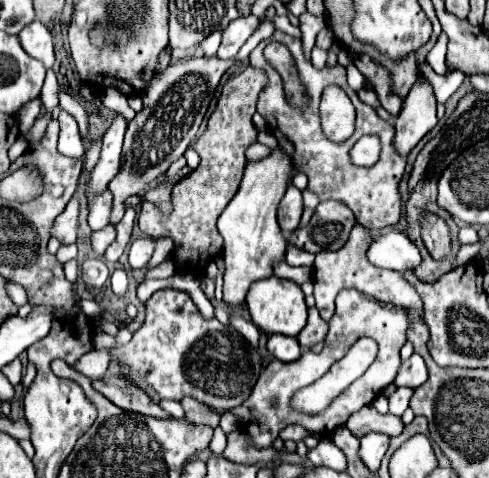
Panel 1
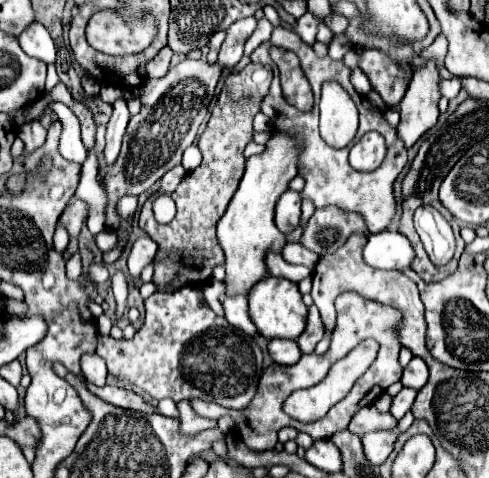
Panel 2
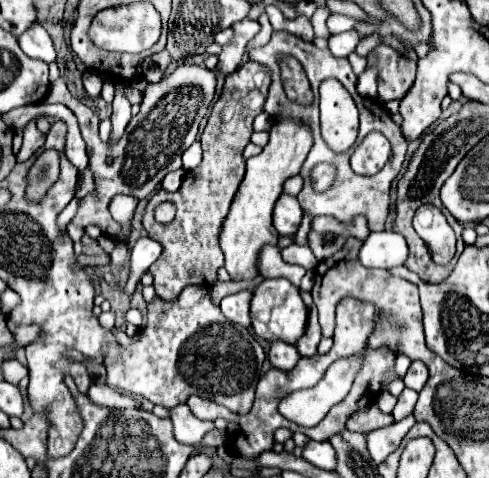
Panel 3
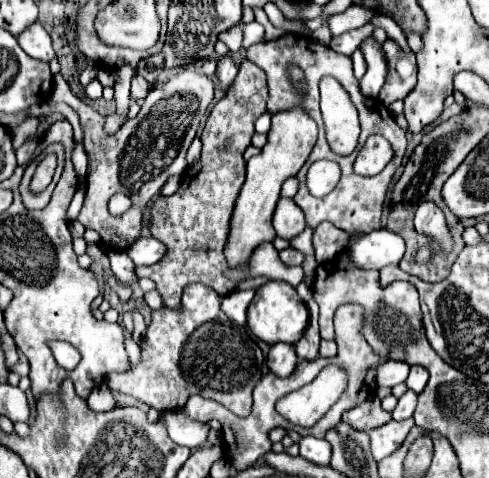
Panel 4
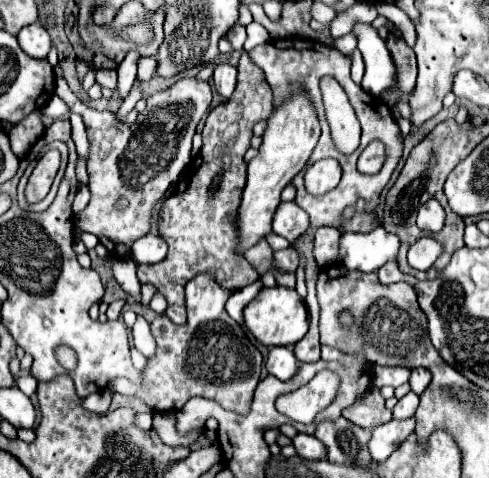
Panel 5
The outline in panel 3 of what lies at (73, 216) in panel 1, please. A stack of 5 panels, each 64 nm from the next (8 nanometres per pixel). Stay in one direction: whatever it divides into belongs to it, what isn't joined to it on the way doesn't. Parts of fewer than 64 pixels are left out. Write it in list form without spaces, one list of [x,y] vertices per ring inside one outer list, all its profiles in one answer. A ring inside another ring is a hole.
[[[184,64],[176,68],[170,76],[162,78],[160,82],[148,84],[140,112],[132,116],[132,120],[128,122],[124,136],[120,136],[116,144],[110,144],[100,140],[98,134],[100,118],[96,116],[96,112],[86,104],[82,104],[80,100],[76,100],[74,96],[70,96],[66,82],[58,78],[50,86],[46,102],[66,104],[78,118],[80,132],[90,156],[90,170],[94,174],[96,184],[94,192],[80,200],[78,214],[72,222],[82,228],[94,224],[102,230],[104,236],[112,236],[112,240],[118,240],[122,234],[122,226],[108,212],[110,198],[114,194],[130,194],[136,200],[148,198],[152,192],[156,192],[156,188],[160,186],[160,182],[168,172],[182,168],[182,152],[196,140],[198,124],[208,112],[208,106],[214,98],[214,90],[216,90],[216,74],[206,70],[204,66]]]

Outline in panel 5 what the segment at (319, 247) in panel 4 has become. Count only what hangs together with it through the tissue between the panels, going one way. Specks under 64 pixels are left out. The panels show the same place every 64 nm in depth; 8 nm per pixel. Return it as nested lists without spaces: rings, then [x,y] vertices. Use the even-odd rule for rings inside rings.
[[[322,226],[322,228],[316,230],[316,238],[314,238],[314,258],[316,258],[316,262],[320,266],[332,266],[336,262],[338,238],[340,238],[338,228]]]

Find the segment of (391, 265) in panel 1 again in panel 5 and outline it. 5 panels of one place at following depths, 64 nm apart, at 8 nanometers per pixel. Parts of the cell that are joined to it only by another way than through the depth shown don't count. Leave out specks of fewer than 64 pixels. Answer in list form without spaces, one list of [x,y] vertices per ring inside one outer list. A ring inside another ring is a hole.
[[[382,226],[374,228],[368,234],[346,232],[340,238],[338,264],[350,270],[374,272],[384,266],[388,260],[396,260],[400,240],[386,232]]]

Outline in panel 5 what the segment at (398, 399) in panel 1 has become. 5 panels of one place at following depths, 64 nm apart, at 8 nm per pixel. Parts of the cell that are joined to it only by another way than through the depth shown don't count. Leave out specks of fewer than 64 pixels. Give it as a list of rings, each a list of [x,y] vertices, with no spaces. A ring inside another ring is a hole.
[[[408,392],[404,398],[400,398],[398,400],[398,404],[394,406],[394,418],[410,418],[410,416],[414,416],[414,412],[416,412],[416,408],[418,408],[418,396],[414,394],[414,392]]]

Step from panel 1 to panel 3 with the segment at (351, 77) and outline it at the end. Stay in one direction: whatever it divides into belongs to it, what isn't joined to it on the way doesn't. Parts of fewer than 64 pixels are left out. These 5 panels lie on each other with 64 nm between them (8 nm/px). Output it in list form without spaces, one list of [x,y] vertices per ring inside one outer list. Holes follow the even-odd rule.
[[[370,66],[366,68],[364,74],[358,76],[358,94],[366,96],[366,98],[376,98],[376,88],[378,88],[378,68]]]

